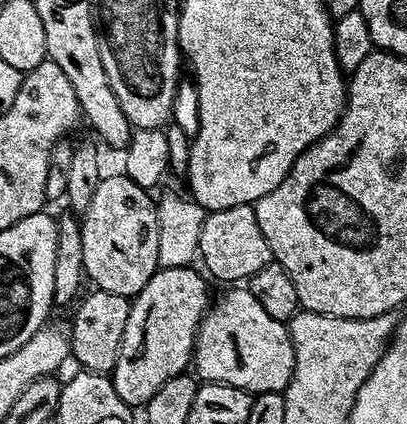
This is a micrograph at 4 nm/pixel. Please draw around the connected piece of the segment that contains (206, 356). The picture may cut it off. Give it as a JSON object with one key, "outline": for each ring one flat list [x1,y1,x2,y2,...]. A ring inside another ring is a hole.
{"outline":[[249,288,227,289,230,290,202,314,194,340,193,372,203,382,236,387,251,395,285,394,294,374,294,344,287,322,272,319,252,299]]}

